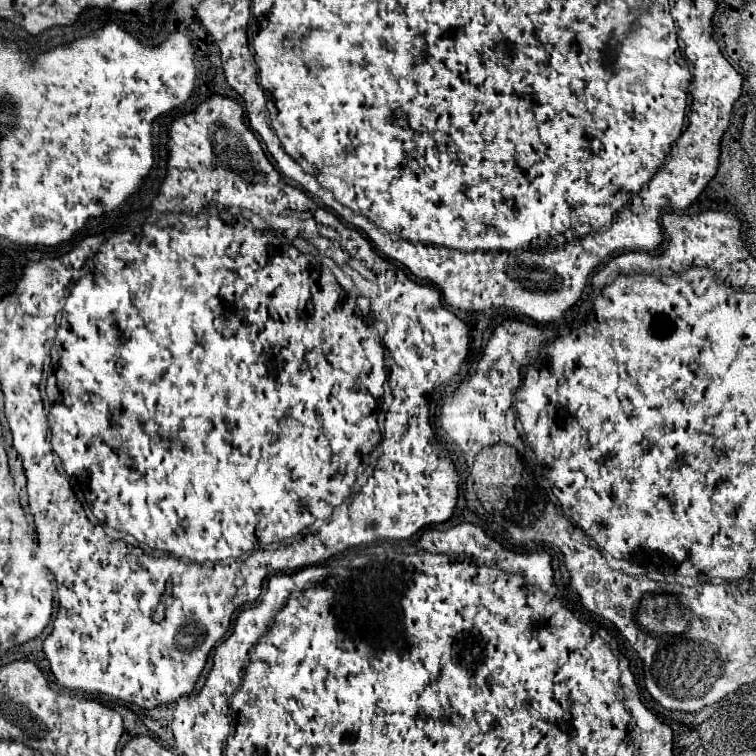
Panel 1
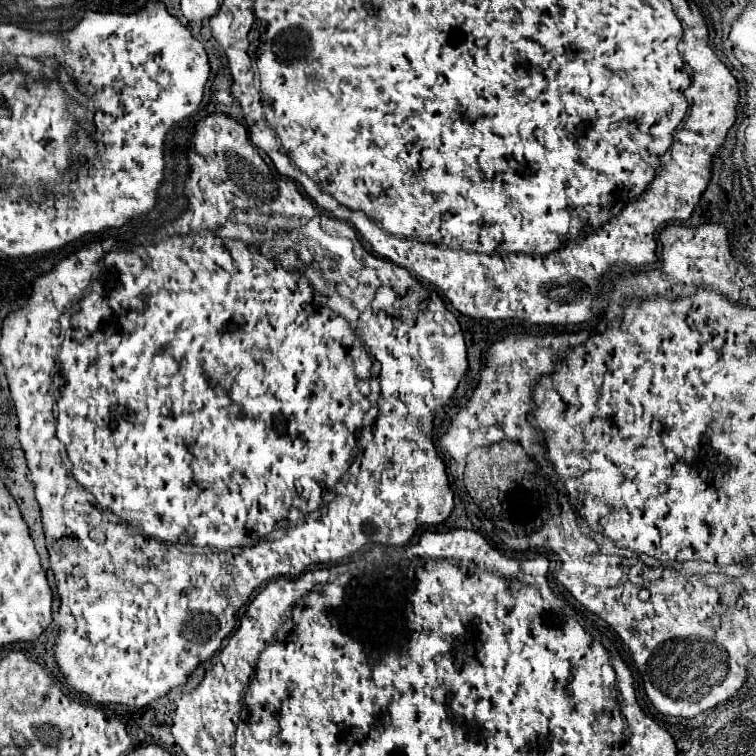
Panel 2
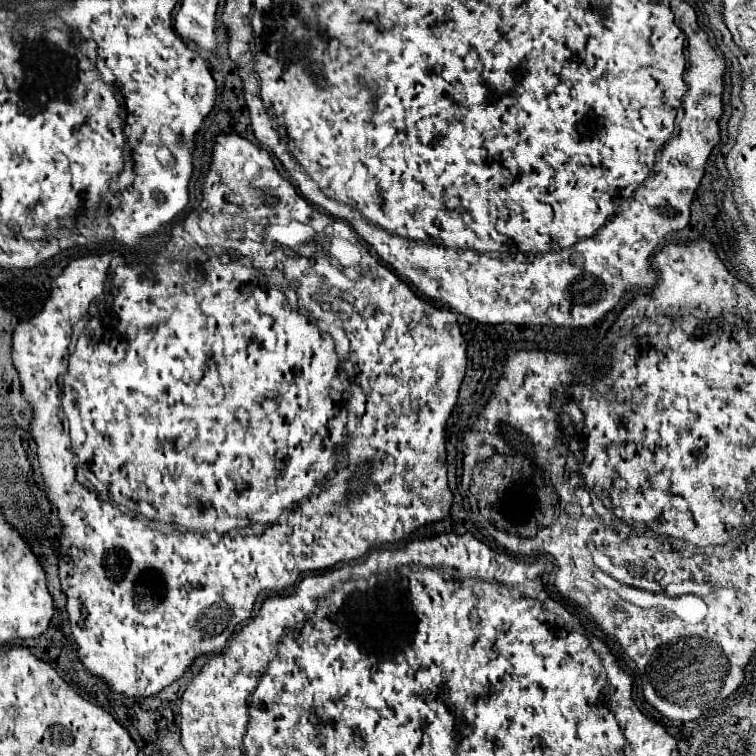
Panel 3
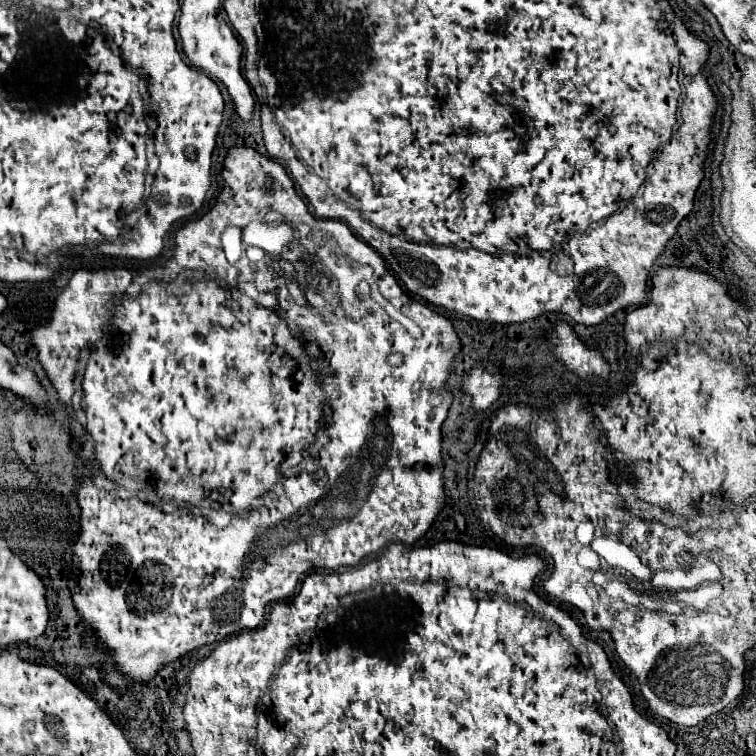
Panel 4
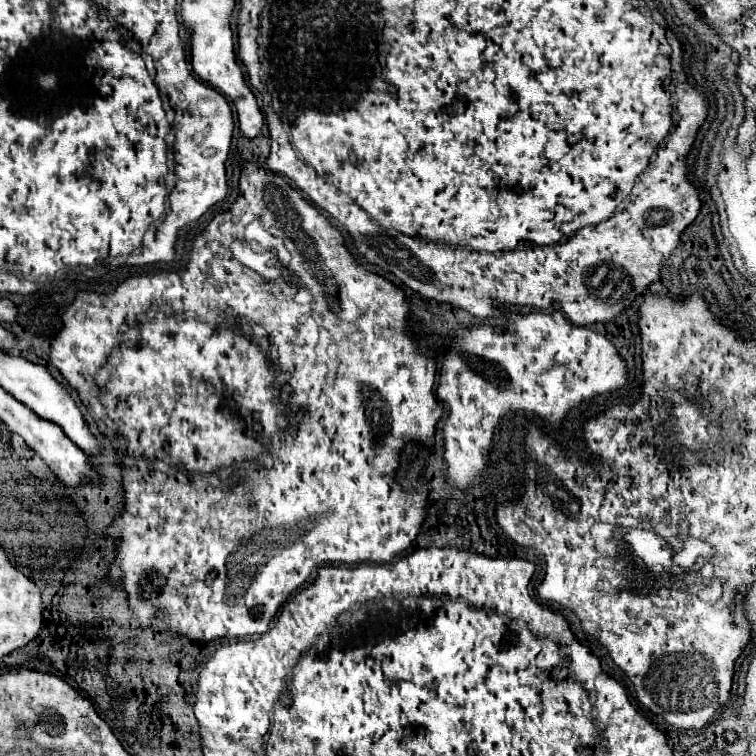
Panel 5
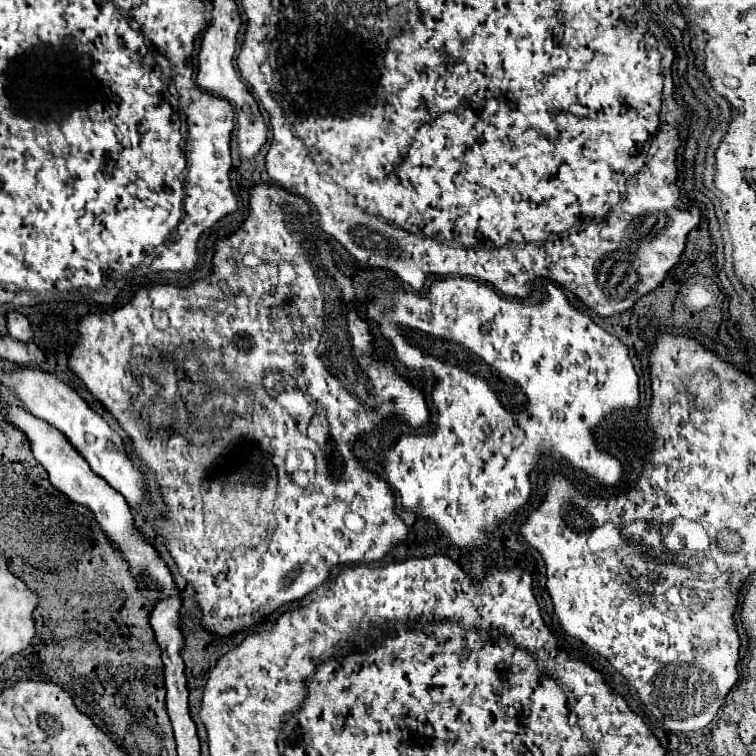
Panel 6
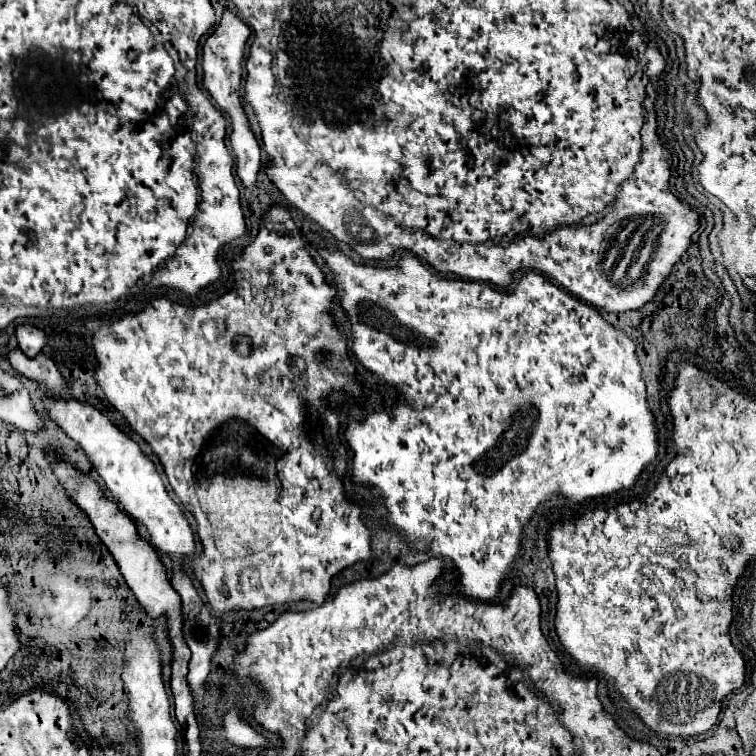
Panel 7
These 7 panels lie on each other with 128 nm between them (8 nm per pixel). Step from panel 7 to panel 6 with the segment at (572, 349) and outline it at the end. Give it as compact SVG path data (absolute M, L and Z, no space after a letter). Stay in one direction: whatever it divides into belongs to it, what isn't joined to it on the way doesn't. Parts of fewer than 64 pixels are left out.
M456 276L456 278L446 278L446 280L436 280L432 286L430 286L430 290L428 290L428 294L426 296L416 296L416 294L412 294L412 292L394 292L394 294L390 294L390 292L384 292L384 290L374 290L374 294L376 294L376 300L372 300L370 304L368 304L368 318L372 318L380 328L382 328L382 334L384 334L384 338L388 338L390 342L392 342L392 346L394 346L394 350L396 350L396 358L406 366L406 368L412 368L412 370L420 370L420 372L430 372L430 374L434 374L436 376L436 384L438 386L434 386L432 388L432 402L434 402L434 406L436 406L436 410L438 410L438 414L440 414L440 426L436 426L436 430L434 432L430 432L430 434L420 434L420 436L412 436L412 434L402 434L400 436L400 440L396 442L396 444L392 444L392 448L388 448L388 450L384 450L384 452L380 452L380 454L376 454L376 452L372 452L374 456L380 456L380 460L382 460L382 464L384 464L384 470L386 470L386 478L390 476L390 486L400 494L400 498L402 498L402 506L404 506L404 510L412 510L412 512L416 512L418 516L424 516L424 518L428 518L428 520L432 520L436 526L438 526L438 530L442 530L444 534L448 534L450 538L452 538L452 542L458 546L458 548L472 548L472 546L478 546L480 542L484 542L484 536L488 534L488 532L492 532L492 534L502 534L500 532L500 522L510 514L510 512L514 512L514 510L518 510L522 504L526 504L528 502L528 498L530 498L530 480L528 480L528 472L536 466L536 462L538 462L538 456L542 454L542 452L552 452L552 454L556 454L556 456L560 456L560 458L564 458L564 460L568 460L572 466L576 466L576 468L580 468L580 470L586 470L590 476L594 476L594 478L598 478L602 484L606 484L606 486L614 486L614 484L618 484L620 482L620 478L622 478L622 464L614 458L614 456L610 456L610 454L606 454L606 452L602 452L602 450L598 450L598 446L596 446L596 442L594 442L594 436L592 436L592 428L606 416L606 414L610 414L614 408L624 408L624 406L636 406L638 404L638 376L636 376L636 370L634 370L634 366L632 366L632 360L630 360L630 356L628 356L628 350L626 350L626 346L616 338L616 336L612 336L612 334L608 334L604 328L600 328L600 326L596 326L592 320L590 320L590 316L586 316L584 312L580 312L580 310L576 310L570 302L568 302L568 298L564 296L564 292L560 290L560 288L556 288L556 286L552 286L552 284L548 284L546 286L546 290L548 290L548 298L544 300L544 302L540 302L540 304L530 304L530 302L518 302L518 300L508 300L508 298L500 298L494 290L490 290L488 286L484 286L484 284L478 284L478 282L474 282L474 280L470 280L470 278L460 278L460 276Z

